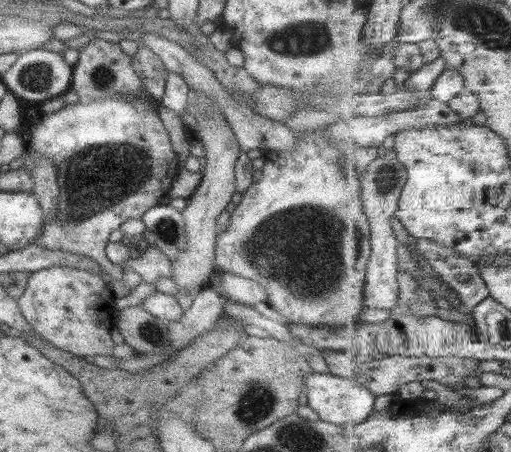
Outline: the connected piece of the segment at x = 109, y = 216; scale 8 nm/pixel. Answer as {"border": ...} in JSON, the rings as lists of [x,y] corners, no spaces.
{"border":[[[141,96],[77,101],[41,116],[39,122],[30,127],[28,136],[29,140],[25,144],[27,149],[54,161],[57,167],[55,181],[59,189],[59,212],[43,219],[43,230],[37,238],[36,247],[81,255],[101,265],[110,281],[119,280],[122,265],[115,265],[106,257],[109,232],[115,231],[127,219],[140,219],[147,209],[157,205],[159,199],[166,196],[179,168],[177,155],[169,144],[169,136],[158,117],[156,105]]]}

